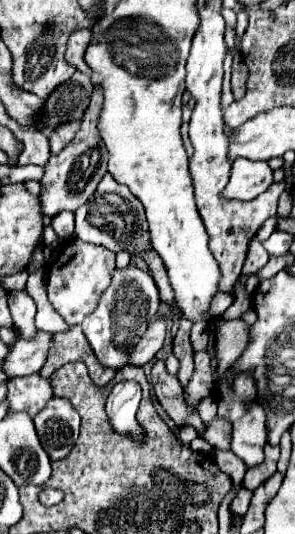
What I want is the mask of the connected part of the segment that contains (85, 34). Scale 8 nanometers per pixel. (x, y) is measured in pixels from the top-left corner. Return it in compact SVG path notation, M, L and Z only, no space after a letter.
M87 28L87 30L79 30L79 32L73 32L73 36L69 38L69 42L67 42L67 60L77 68L77 70L81 70L81 72L85 72L87 76L91 76L91 68L87 66L87 62L85 62L85 50L87 50L87 46L91 44L91 28Z

